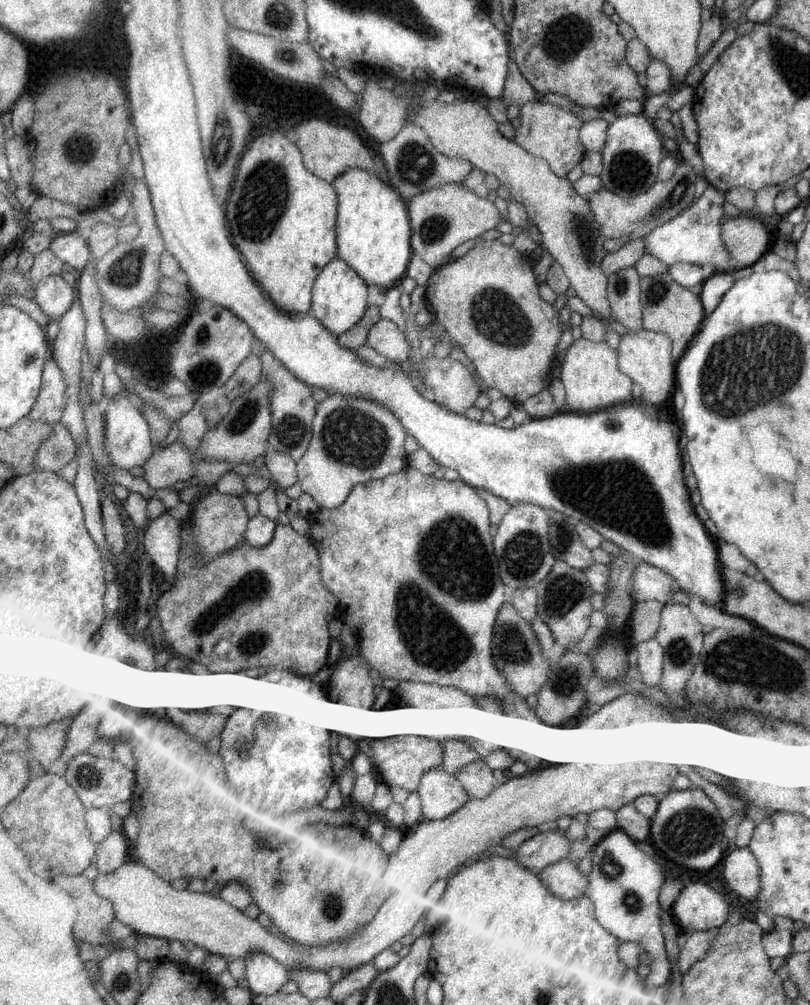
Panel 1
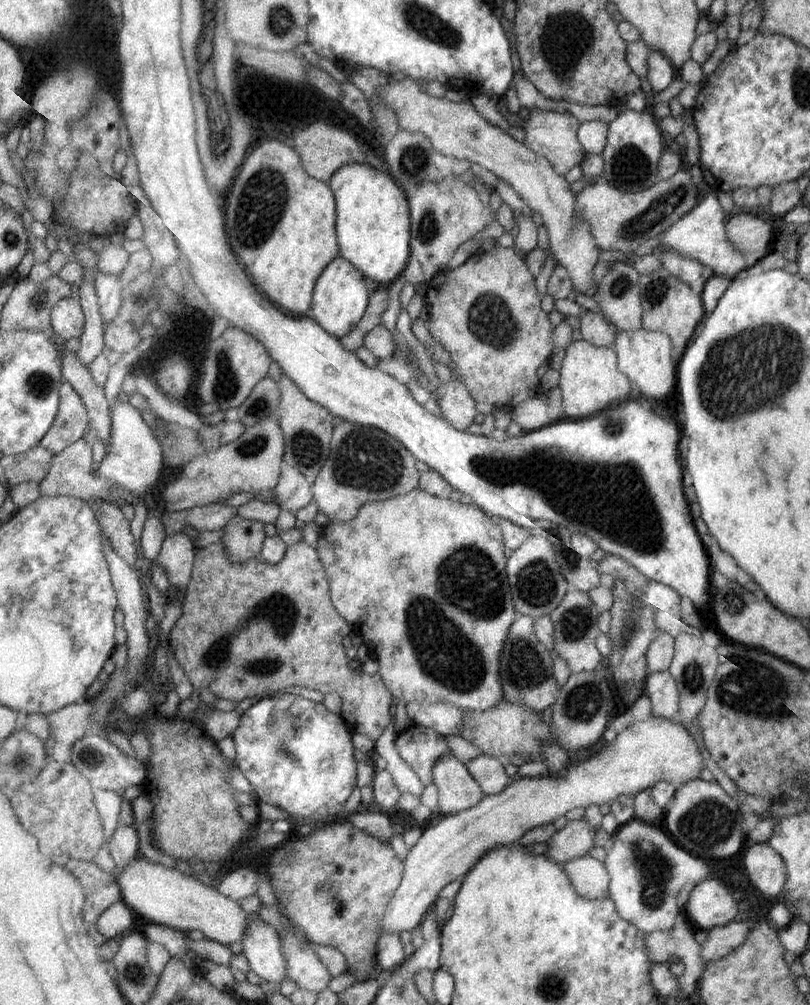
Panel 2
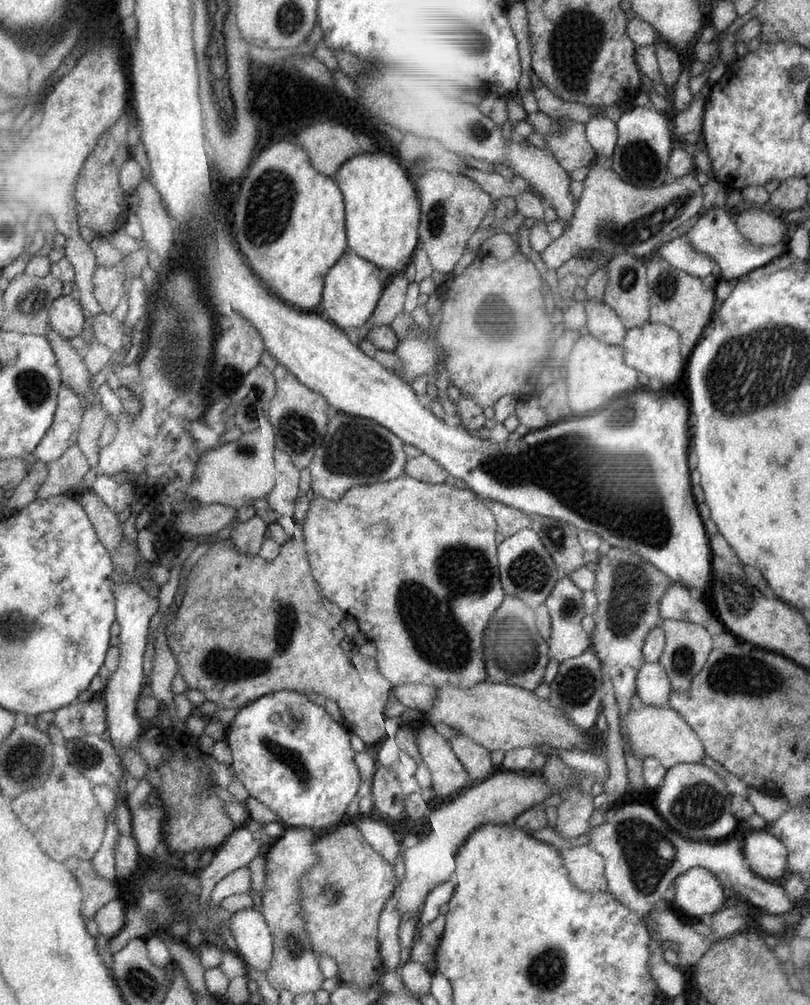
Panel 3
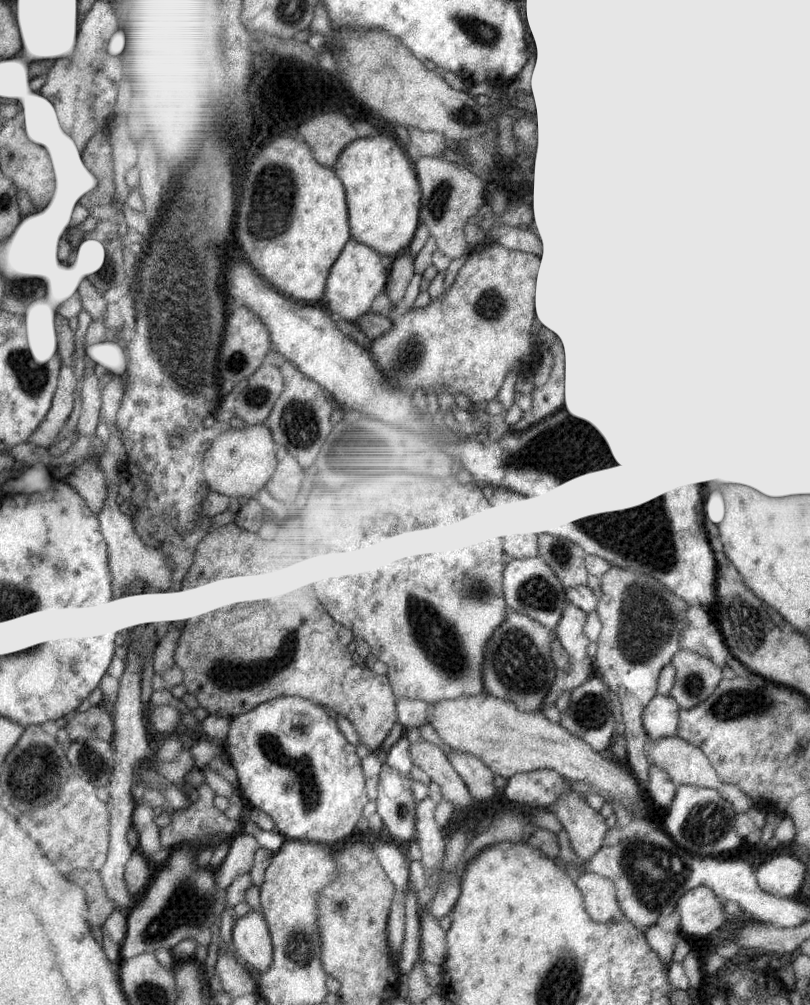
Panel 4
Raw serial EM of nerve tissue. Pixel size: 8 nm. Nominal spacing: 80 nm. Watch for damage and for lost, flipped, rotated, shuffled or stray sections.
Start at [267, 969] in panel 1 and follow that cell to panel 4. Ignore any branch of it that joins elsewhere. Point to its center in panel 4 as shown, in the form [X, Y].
[251, 938]

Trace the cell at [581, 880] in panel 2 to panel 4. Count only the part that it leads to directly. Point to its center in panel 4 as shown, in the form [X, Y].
[598, 894]

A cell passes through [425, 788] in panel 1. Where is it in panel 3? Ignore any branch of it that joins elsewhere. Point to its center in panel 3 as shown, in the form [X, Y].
[449, 775]

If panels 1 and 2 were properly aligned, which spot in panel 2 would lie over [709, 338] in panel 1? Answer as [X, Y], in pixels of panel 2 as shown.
[706, 339]

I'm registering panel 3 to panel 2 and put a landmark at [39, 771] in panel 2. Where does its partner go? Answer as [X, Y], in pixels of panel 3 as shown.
[34, 772]

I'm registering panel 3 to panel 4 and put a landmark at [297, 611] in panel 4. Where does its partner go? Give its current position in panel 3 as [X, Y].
[297, 607]

